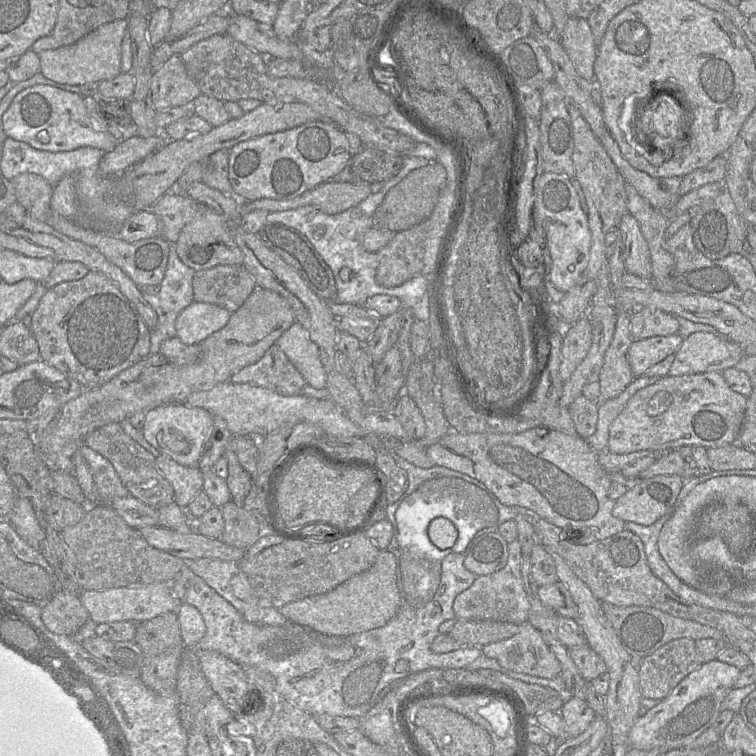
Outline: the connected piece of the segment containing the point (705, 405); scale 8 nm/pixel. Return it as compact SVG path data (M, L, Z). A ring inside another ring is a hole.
M720 372L666 375L653 385L637 391L628 400L622 412L610 424L607 449L615 454L629 454L637 451L666 451L683 446L709 449L738 444L746 405L747 397L731 390Z

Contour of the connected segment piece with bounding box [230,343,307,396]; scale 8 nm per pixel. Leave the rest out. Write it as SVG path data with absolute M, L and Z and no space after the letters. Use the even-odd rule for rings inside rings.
M277 343L273 344L260 360L235 373L230 381L254 384L284 396L303 393L307 383Z

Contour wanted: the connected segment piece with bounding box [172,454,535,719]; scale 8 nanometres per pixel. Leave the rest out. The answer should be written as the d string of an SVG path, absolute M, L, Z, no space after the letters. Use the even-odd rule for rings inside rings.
M396 454L395 461L407 474L408 486L403 499L387 505L386 519L393 526L393 537L387 551L396 558L396 582L400 595L399 611L390 622L348 637L332 637L289 621L280 626L251 623L184 564L172 580L172 589L181 603L195 607L203 618L206 633L197 648L217 651L242 667L265 669L274 677L279 697L313 715L325 713L357 719L378 703L378 694L391 683L400 682L410 674L427 669L465 668L476 660L481 655L480 647L460 647L447 653L431 650L433 640L440 634L440 625L444 621L456 619L453 609L455 598L470 588L477 578L464 566L465 551L477 535L498 532L502 523L514 520L518 514L530 520L535 516L525 508L505 506L482 482L466 474L438 465L420 468ZM437 517L449 519L458 530L452 548L440 549L429 538L428 527Z

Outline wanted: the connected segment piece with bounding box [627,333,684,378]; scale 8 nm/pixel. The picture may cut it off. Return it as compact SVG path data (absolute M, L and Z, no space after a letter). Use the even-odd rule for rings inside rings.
M679 333L634 340L627 351L627 361L634 378L643 376L650 367L675 354L683 340Z

